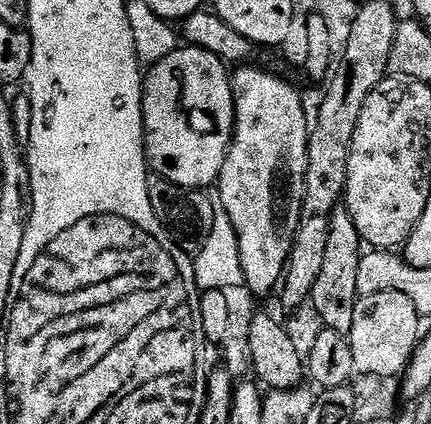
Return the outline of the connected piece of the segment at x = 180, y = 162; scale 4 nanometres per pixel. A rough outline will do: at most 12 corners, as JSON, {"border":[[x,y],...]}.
{"border":[[180,46],[146,72],[150,170],[219,178],[235,129],[228,64]]}

